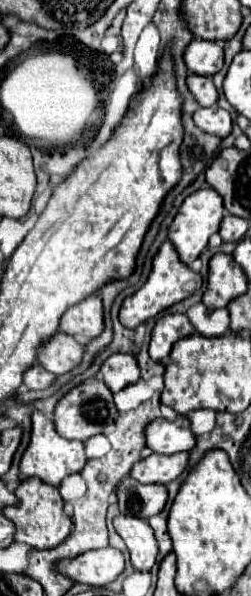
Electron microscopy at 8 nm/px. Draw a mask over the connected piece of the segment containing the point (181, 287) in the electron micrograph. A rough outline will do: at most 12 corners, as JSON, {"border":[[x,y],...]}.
{"border":[[167,240],[119,320],[137,328],[203,284]]}

